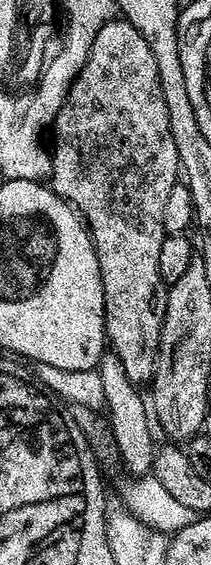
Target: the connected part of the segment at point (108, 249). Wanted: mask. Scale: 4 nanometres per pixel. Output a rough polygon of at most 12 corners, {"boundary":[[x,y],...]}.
{"boundary":[[95,34],[51,125],[51,187],[99,262],[105,338],[152,381],[179,184],[155,54]]}

